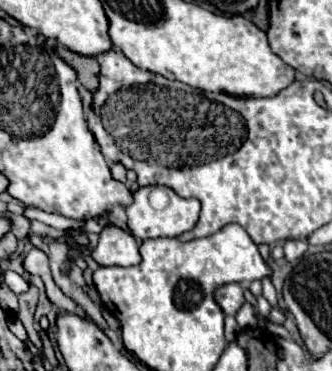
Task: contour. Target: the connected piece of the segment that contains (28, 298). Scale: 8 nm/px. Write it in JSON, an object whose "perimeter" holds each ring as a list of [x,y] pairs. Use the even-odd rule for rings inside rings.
{"perimeter":[[[31,286],[27,292],[19,294],[19,316],[17,316],[17,318],[23,322],[23,326],[25,326],[25,330],[27,330],[29,342],[31,342],[37,350],[43,352],[39,334],[37,334],[37,330],[35,330],[35,326],[33,326],[33,312],[35,312],[35,306],[37,306],[37,296],[39,296],[39,292],[37,292],[35,286]]]}

